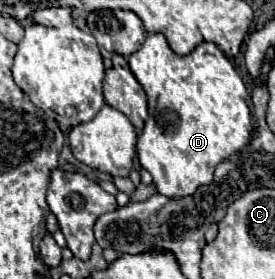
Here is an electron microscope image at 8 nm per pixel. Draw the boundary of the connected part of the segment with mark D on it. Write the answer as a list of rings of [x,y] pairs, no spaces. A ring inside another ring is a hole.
[[[154,33],[146,37],[140,51],[130,55],[128,63],[148,95],[148,119],[154,121],[146,123],[138,137],[140,165],[152,175],[154,187],[158,189],[160,195],[166,195],[170,199],[188,197],[200,185],[212,181],[218,163],[242,151],[250,141],[252,123],[250,123],[250,109],[246,103],[248,89],[242,77],[236,73],[230,59],[224,55],[224,51],[208,41],[200,43],[192,53],[180,57],[168,47],[166,37],[162,33]]]

